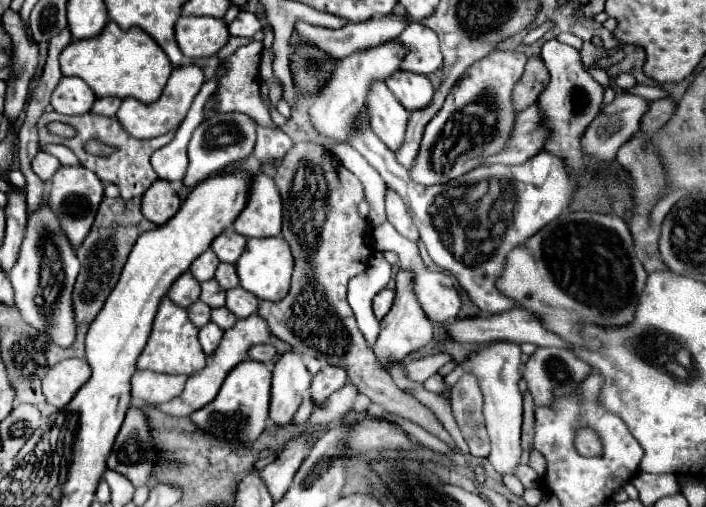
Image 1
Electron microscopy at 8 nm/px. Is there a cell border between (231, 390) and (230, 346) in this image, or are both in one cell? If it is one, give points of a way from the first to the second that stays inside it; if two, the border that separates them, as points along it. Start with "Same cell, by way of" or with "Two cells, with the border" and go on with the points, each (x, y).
Two cells, with the border (190, 417), (193, 412), (212, 402), (219, 393), (227, 374), (237, 364), (248, 359)

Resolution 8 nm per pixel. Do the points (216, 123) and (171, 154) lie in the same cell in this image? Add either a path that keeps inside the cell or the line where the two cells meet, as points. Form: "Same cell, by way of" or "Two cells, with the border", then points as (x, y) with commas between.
Two cells, with the border (181, 184), (188, 168), (188, 143), (192, 138), (193, 132), (199, 127), (199, 124), (203, 123), (203, 120), (206, 118), (206, 114)

